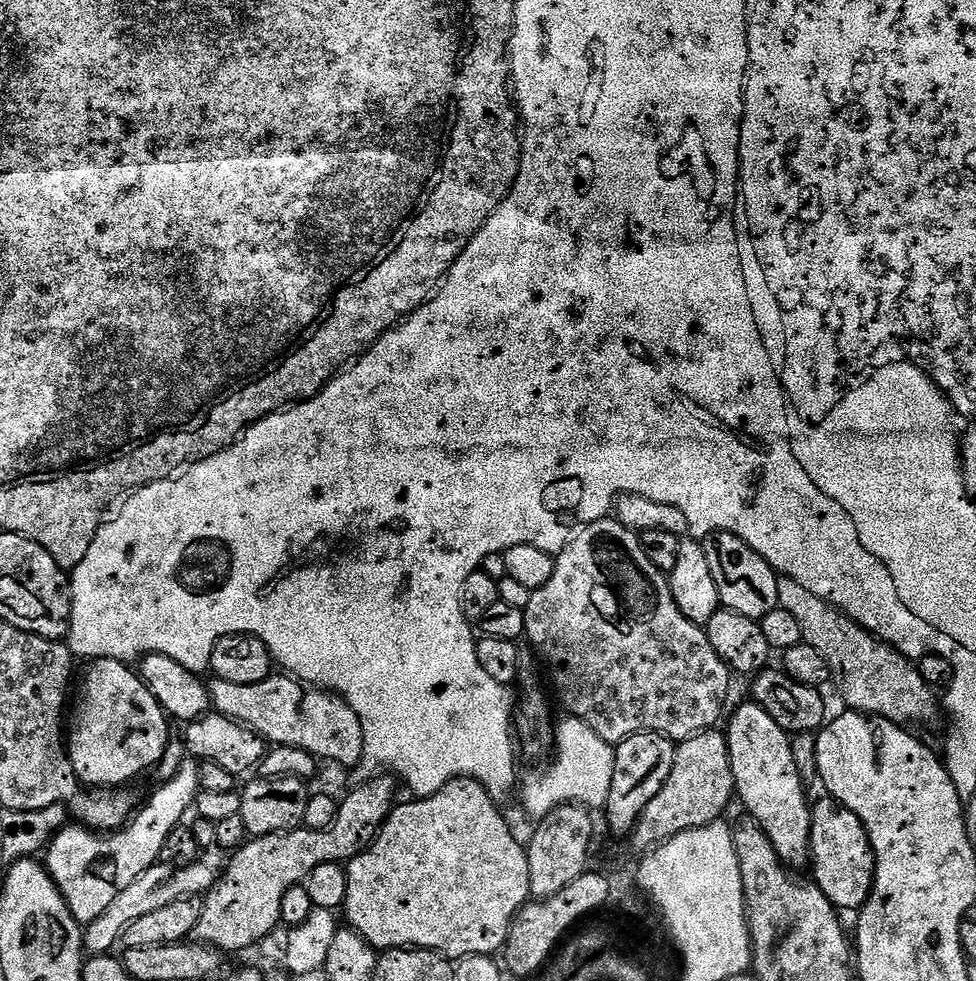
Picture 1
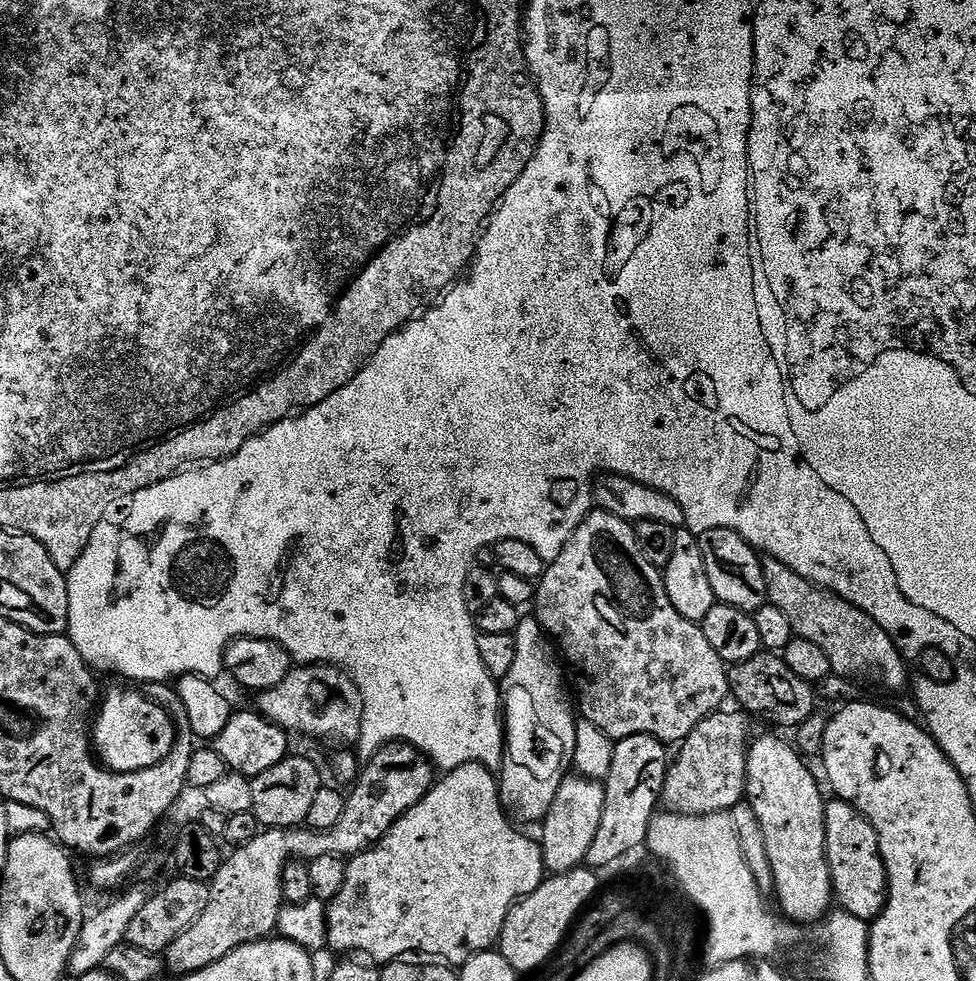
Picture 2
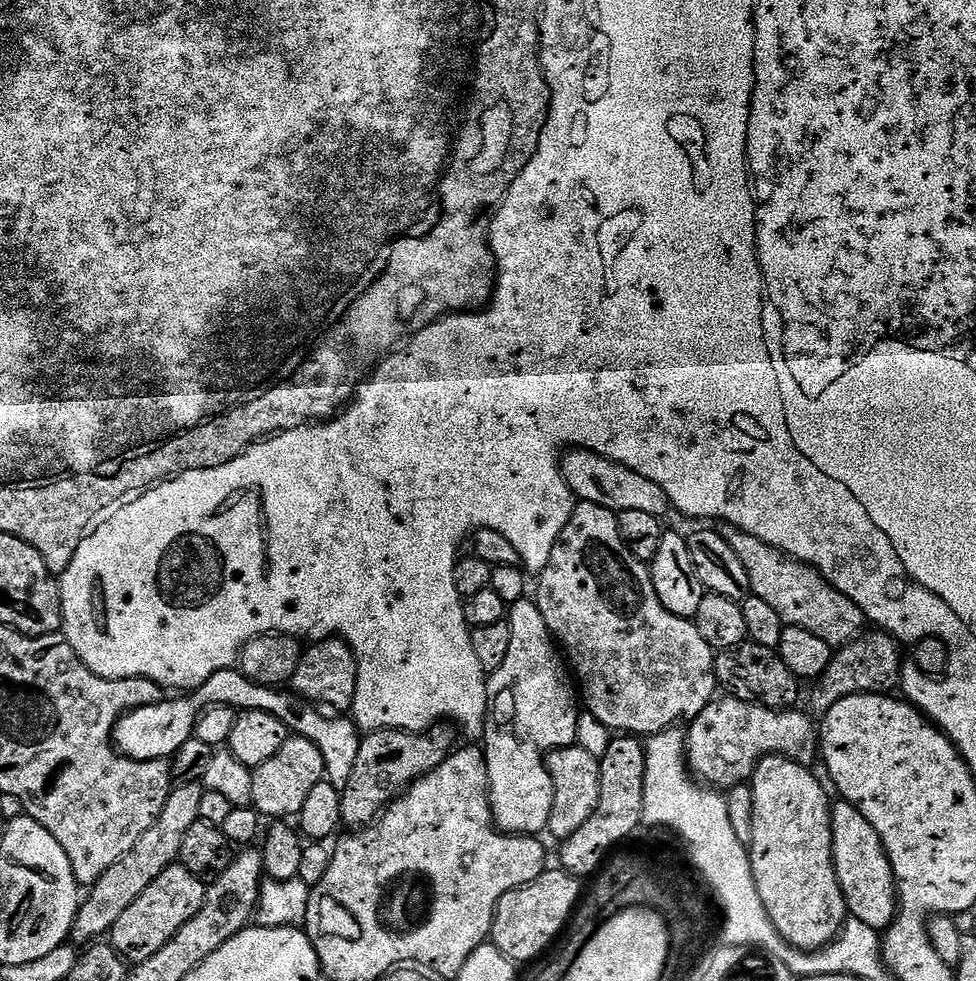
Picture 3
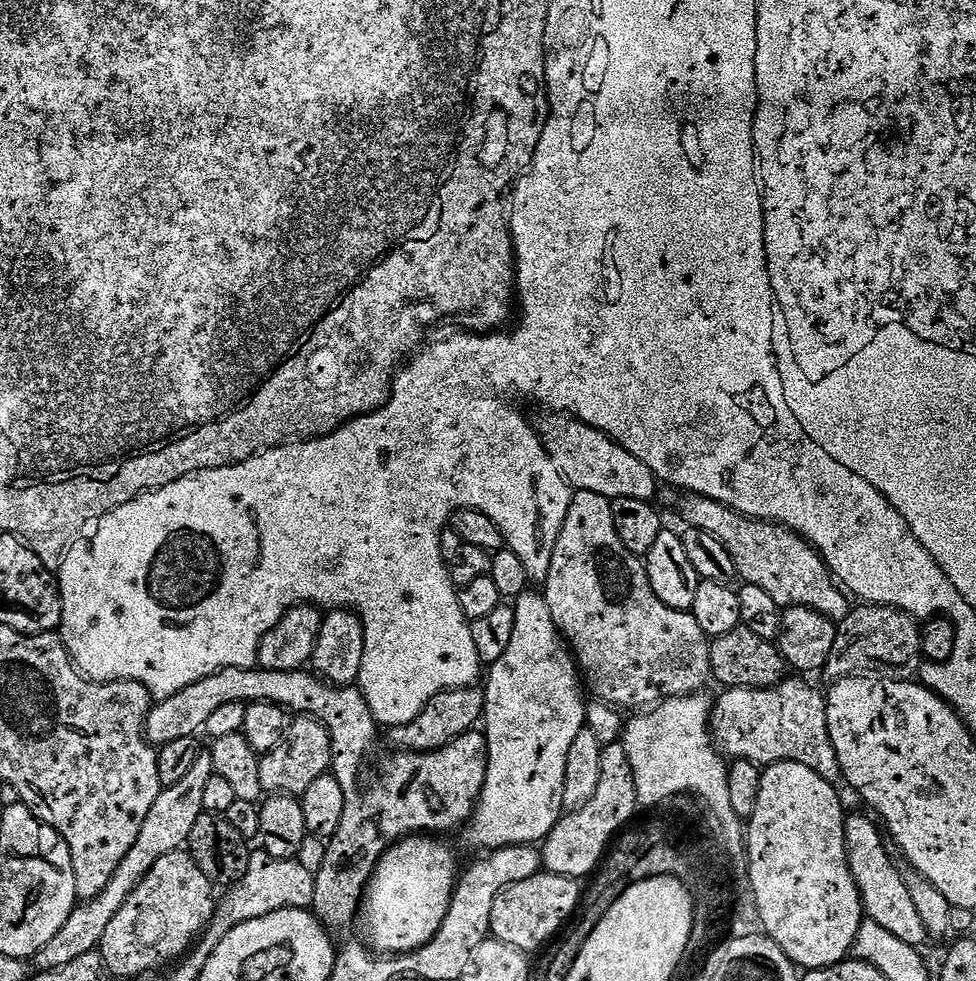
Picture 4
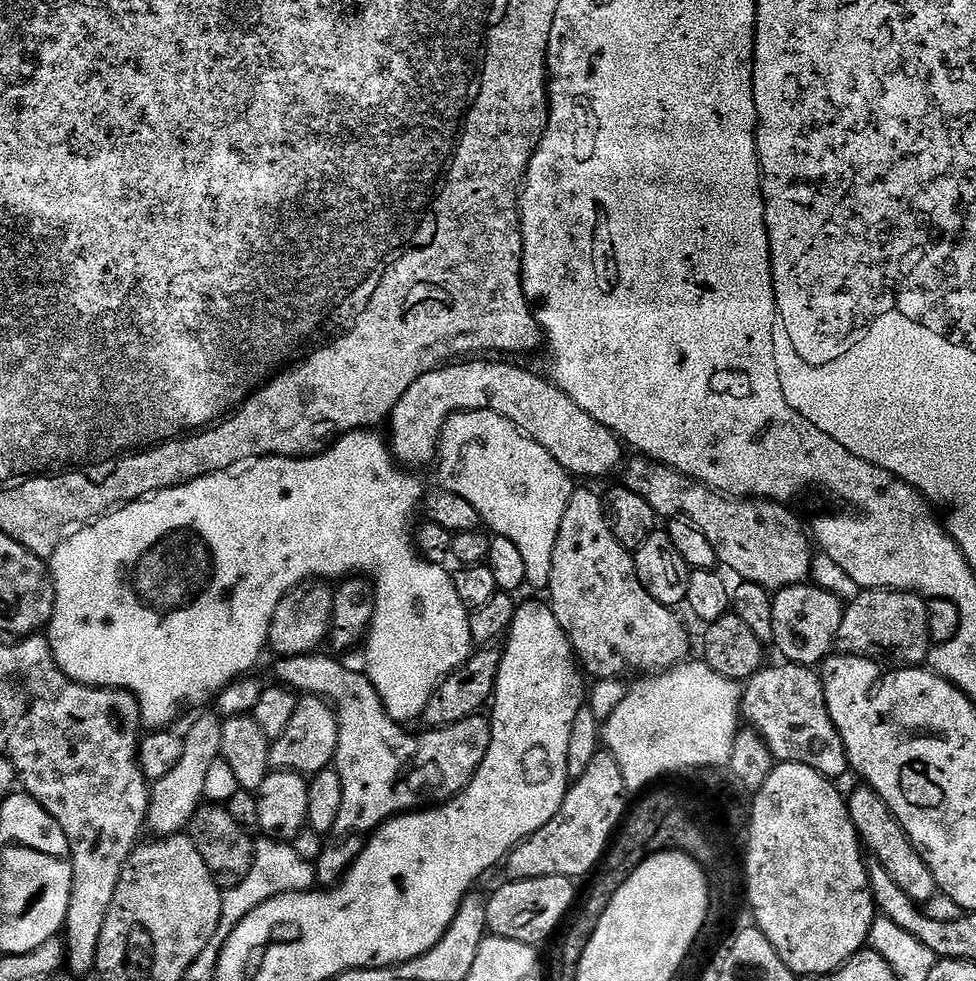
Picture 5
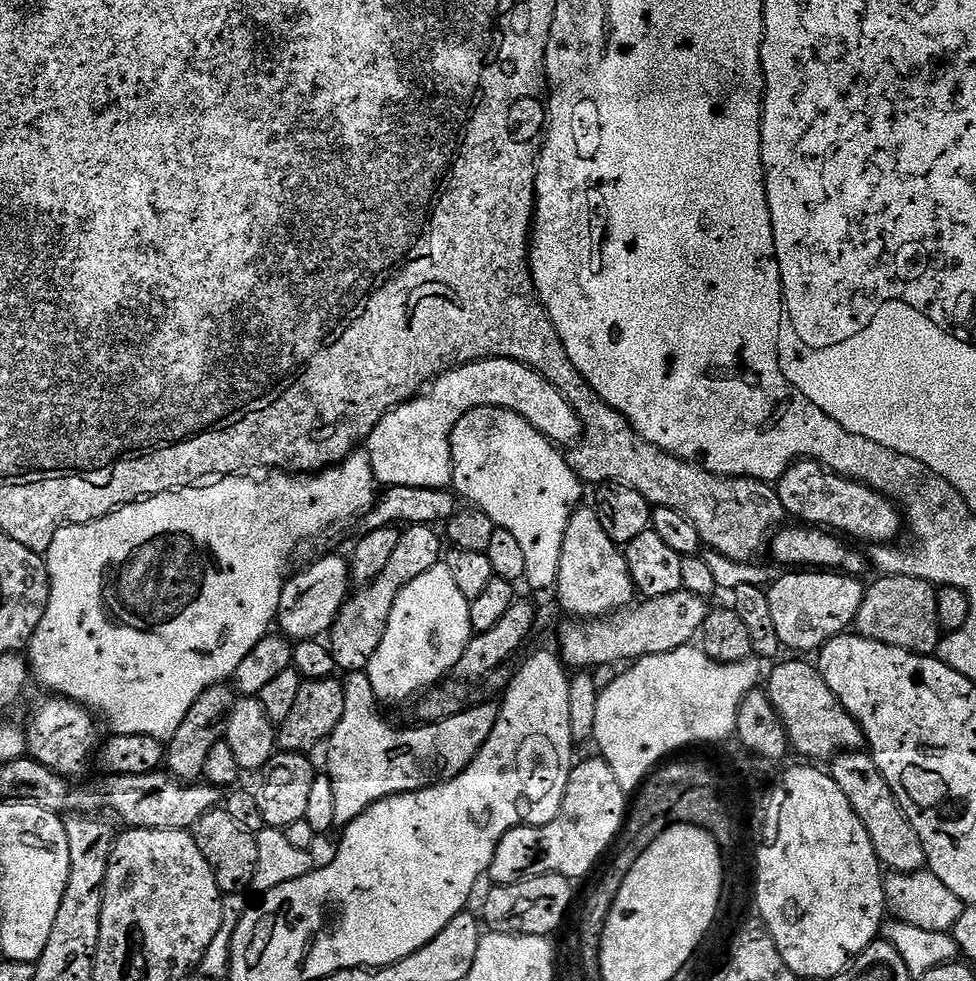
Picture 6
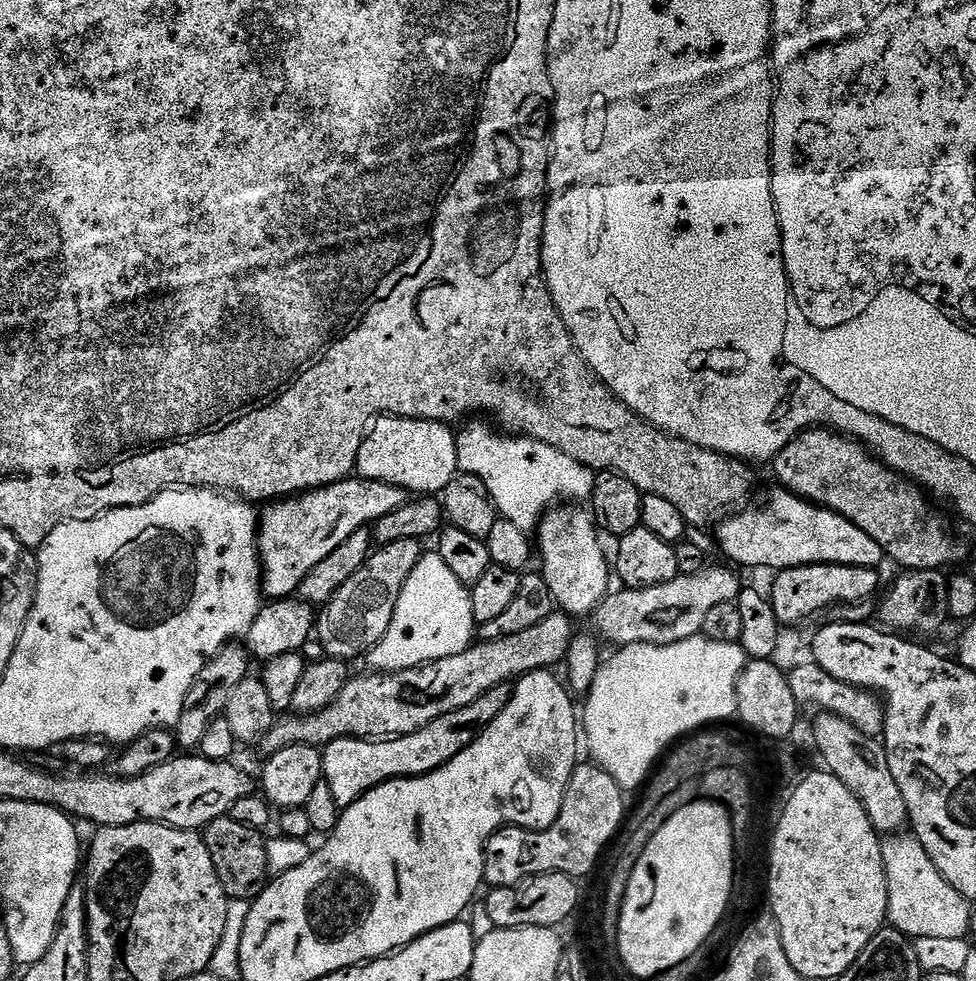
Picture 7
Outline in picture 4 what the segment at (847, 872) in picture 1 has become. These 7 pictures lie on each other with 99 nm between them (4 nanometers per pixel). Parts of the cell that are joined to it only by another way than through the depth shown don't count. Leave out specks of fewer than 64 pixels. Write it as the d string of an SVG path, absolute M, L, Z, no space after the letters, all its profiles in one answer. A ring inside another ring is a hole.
M849 815L844 822L848 865L858 888L865 917L878 922L878 926L883 929L890 930L894 938L902 938L902 942L920 948L923 940L929 939L928 932L922 926L922 917L918 915L914 902L910 902L910 894L904 885L901 869L896 869L896 864L888 853L889 845L881 825L871 815L868 816Z

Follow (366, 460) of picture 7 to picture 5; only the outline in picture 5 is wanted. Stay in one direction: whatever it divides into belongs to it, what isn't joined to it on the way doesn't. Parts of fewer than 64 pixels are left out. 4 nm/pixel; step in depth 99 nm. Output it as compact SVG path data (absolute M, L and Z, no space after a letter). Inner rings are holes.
M472 358L467 362L452 362L447 366L441 366L433 370L433 372L427 372L426 374L422 374L422 378L418 378L418 382L414 382L414 386L410 386L410 390L406 390L406 394L402 394L402 398L397 402L394 406L394 410L392 411L390 417L390 425L392 424L392 440L390 436L390 447L392 450L393 456L396 458L397 464L403 466L408 470L417 470L416 468L424 468L428 463L431 465L433 461L437 459L438 449L440 447L440 435L442 434L442 430L444 429L444 423L449 420L452 415L456 412L497 412L498 414L502 414L503 416L507 416L514 423L516 423L517 428L520 429L521 432L525 433L531 441L531 443L537 444L538 446L542 446L547 455L552 456L556 459L557 465L565 473L571 474L573 472L576 476L589 476L590 479L596 480L599 476L608 476L612 471L615 470L616 467L621 464L625 459L624 452L626 453L625 445L622 443L619 436L616 433L612 432L609 428L605 426L602 422L598 422L593 416L590 415L587 408L583 408L582 406L578 406L578 402L574 402L574 398L570 398L565 392L561 390L556 384L552 383L551 379L547 375L539 376L536 372L531 372L528 368L519 368L516 364L503 364L503 359L500 358Z

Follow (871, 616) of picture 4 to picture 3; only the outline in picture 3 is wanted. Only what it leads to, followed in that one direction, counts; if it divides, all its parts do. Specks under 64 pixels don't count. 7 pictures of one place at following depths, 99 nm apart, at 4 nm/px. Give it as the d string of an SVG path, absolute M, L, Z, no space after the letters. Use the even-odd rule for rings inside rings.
M868 630L857 636L833 655L830 666L815 681L816 689L808 700L807 711L813 717L822 718L830 710L830 706L834 706L834 702L842 702L842 698L847 696L859 696L862 692L891 693L892 687L901 683L900 651L901 645L895 637L883 630Z

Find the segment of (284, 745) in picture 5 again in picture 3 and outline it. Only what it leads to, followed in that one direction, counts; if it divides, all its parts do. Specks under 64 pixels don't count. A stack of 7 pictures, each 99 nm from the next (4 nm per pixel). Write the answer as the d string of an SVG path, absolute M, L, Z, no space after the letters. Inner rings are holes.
M295 734L289 735L286 746L282 746L282 750L278 750L278 754L270 758L270 762L262 762L262 766L254 769L252 777L254 794L251 807L256 809L261 817L299 817L310 790L314 790L314 786L318 786L325 779L322 750L318 750L318 746L306 738Z

